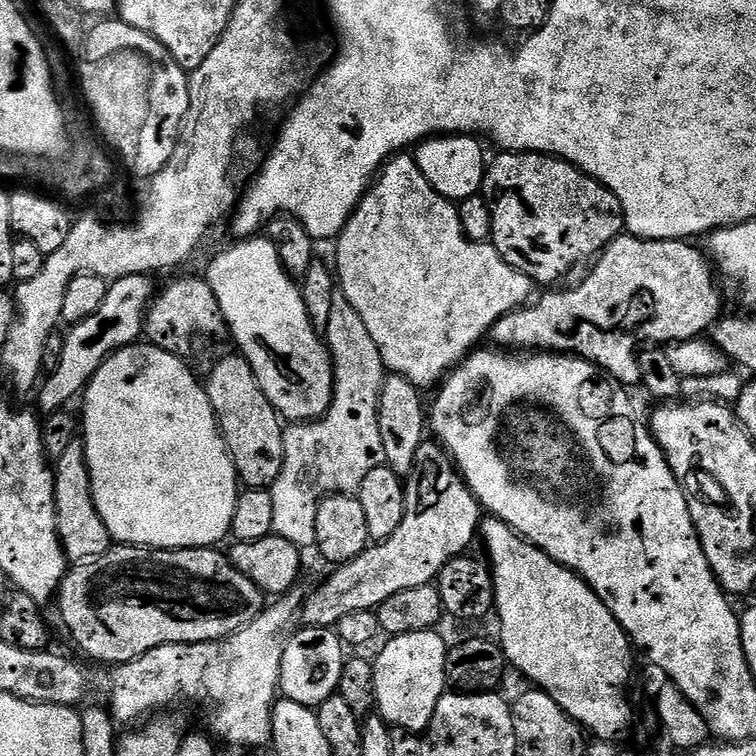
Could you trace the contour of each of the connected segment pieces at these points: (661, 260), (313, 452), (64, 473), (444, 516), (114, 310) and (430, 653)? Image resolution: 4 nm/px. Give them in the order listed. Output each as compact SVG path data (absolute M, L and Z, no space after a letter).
M622 234L617 240L610 242L607 248L600 253L595 263L591 265L591 267L593 266L592 273L590 273L581 284L576 284L573 288L566 289L565 292L556 292L560 290L545 291L548 293L546 293L540 301L537 299L531 306L515 308L510 314L498 318L498 322L494 322L494 326L490 333L491 343L504 350L539 350L542 352L551 352L553 354L579 356L580 359L588 360L590 363L603 368L608 375L613 376L620 384L625 386L633 386L632 384L639 385L641 379L640 362L636 353L637 349L644 345L667 346L673 341L695 340L697 337L703 337L705 333L711 329L712 325L715 324L717 320L721 319L720 292L716 289L715 282L712 281L712 272L714 276L713 261L709 259L703 251L700 253L692 244L695 243L689 242L688 240L643 240L637 236Z
M339 290L330 310L326 343L336 379L328 412L319 420L292 422L285 427L282 474L278 474L270 489L274 498L273 533L302 550L311 549L316 543L314 525L320 503L327 496L359 493L366 474L385 467L378 406L386 369L374 338L370 338L362 318L358 318L358 310L346 302Z
M77 438L70 442L70 446L63 451L62 456L54 460L54 471L58 532L64 553L72 562L97 560L114 547L114 541L110 530L106 530L106 522L102 522L102 514L98 514L98 506L94 506L94 494L83 439Z
M426 442L418 446L418 454L414 454L414 466L404 480L404 497L406 498L406 514L402 514L402 522L398 530L390 534L390 538L373 543L358 558L331 569L325 584L320 584L309 596L302 600L302 620L310 628L332 628L340 623L346 614L354 610L375 610L386 598L402 590L414 590L414 586L426 586L439 577L440 572L455 556L469 551L472 539L477 539L482 519L482 509L476 495L468 489L464 477L460 475L451 455L439 442Z
M146 275L124 276L120 280L111 281L102 306L98 306L98 314L90 314L90 318L67 329L62 362L59 363L57 372L43 381L44 389L43 384L39 389L41 413L49 414L67 409L71 400L75 396L77 399L87 388L93 374L102 366L107 356L141 339L148 305L152 303L158 291L157 285L152 285L152 280L151 275Z
M439 631L407 632L391 637L388 645L374 656L375 711L392 728L423 734L434 718L438 702L446 694L446 658L449 645L439 636Z

